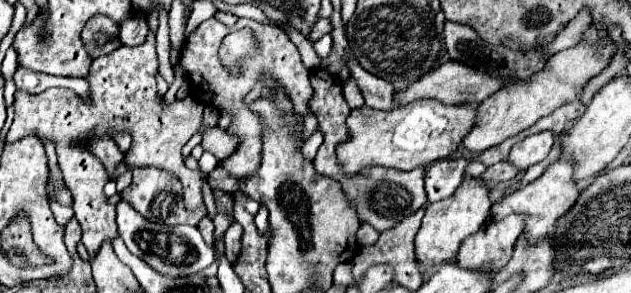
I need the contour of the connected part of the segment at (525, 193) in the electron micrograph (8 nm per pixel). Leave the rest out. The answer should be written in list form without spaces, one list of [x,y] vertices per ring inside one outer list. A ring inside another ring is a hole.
[[[558,159],[556,163],[552,163],[544,175],[532,183],[528,183],[526,187],[514,191],[512,195],[504,197],[500,203],[492,205],[492,219],[502,219],[506,215],[514,213],[526,213],[526,227],[524,233],[528,237],[528,241],[542,241],[544,237],[548,237],[550,231],[554,231],[554,225],[558,221],[558,217],[566,215],[568,209],[572,209],[574,201],[580,197],[582,193],[582,185],[578,185],[574,181],[574,163],[570,159]]]

